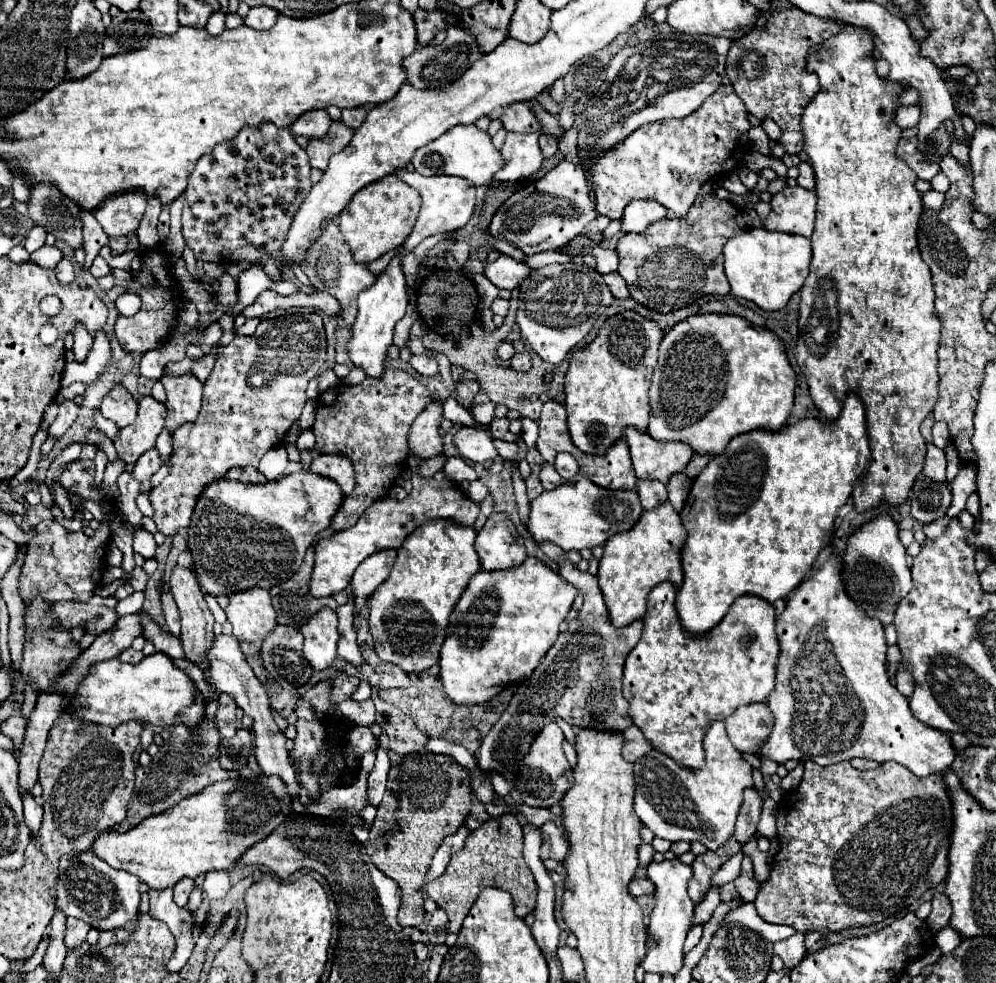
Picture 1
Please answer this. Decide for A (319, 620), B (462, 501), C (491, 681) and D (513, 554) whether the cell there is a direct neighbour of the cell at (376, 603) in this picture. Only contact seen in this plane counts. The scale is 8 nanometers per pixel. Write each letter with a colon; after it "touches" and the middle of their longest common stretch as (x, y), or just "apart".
A: apart
B: touches (433, 520)
C: touches (451, 612)
D: touches (476, 551)

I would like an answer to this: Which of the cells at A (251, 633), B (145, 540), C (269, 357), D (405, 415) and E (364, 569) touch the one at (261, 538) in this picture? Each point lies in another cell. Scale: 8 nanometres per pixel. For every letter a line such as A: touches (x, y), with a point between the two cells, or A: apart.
A: touches (249, 588)
B: apart
C: touches (199, 498)
D: touches (337, 511)
E: apart

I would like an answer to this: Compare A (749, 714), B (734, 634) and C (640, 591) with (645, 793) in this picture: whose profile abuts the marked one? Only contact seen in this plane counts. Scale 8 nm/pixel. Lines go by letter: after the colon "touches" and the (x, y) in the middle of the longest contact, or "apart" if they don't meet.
A: touches (729, 738)
B: touches (702, 746)
C: apart

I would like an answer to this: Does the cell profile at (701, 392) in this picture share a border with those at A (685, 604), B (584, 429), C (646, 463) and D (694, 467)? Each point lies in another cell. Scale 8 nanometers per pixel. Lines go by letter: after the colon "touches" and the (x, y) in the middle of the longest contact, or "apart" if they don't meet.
A: touches (746, 433)
B: touches (650, 383)
C: touches (671, 441)
D: touches (703, 454)

